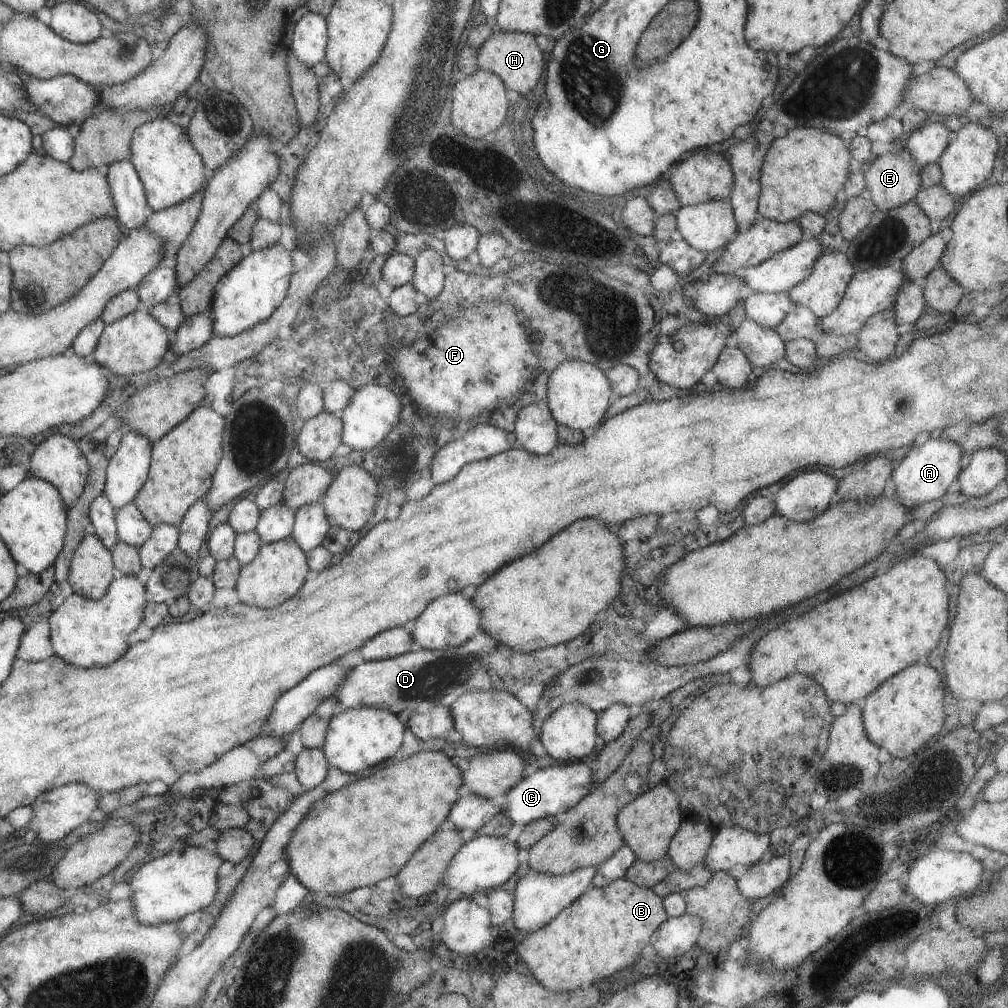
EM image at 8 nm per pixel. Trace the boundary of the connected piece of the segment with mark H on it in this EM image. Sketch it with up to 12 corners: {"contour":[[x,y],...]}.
{"contour":[[479,23],[478,69],[529,94],[544,74],[535,36]]}

